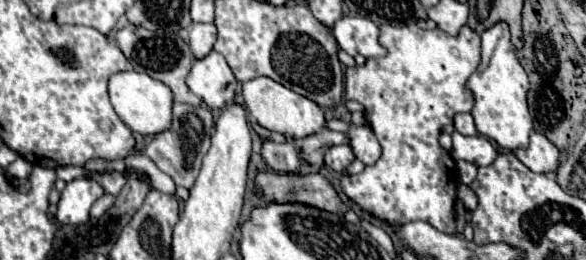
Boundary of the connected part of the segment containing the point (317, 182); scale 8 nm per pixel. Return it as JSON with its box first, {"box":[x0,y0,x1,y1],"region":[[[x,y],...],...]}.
{"box":[255,171,347,215],"region":[[[267,171],[257,173],[255,181],[261,187],[265,201],[301,201],[339,215],[343,215],[347,209],[323,175],[301,177],[297,173]]]}

